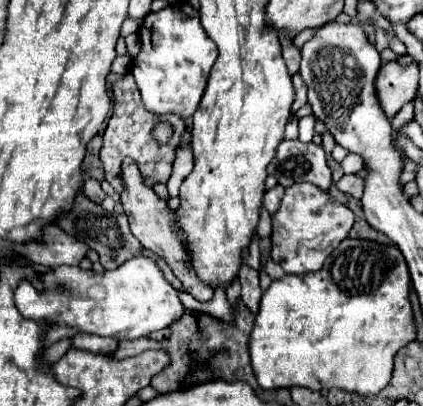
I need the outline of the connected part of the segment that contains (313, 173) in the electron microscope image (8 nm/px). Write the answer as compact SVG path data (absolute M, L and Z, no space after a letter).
M281 141L277 155L269 165L269 175L275 175L283 187L309 181L319 189L329 191L333 183L323 147L301 141Z

